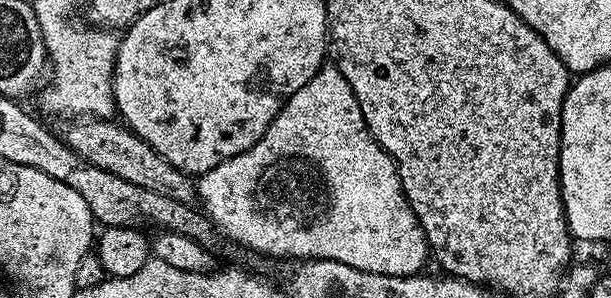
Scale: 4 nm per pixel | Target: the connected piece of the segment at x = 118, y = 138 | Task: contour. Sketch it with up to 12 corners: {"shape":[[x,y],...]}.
{"shape":[[75,119],[89,163],[186,205],[197,185],[126,125]]}

